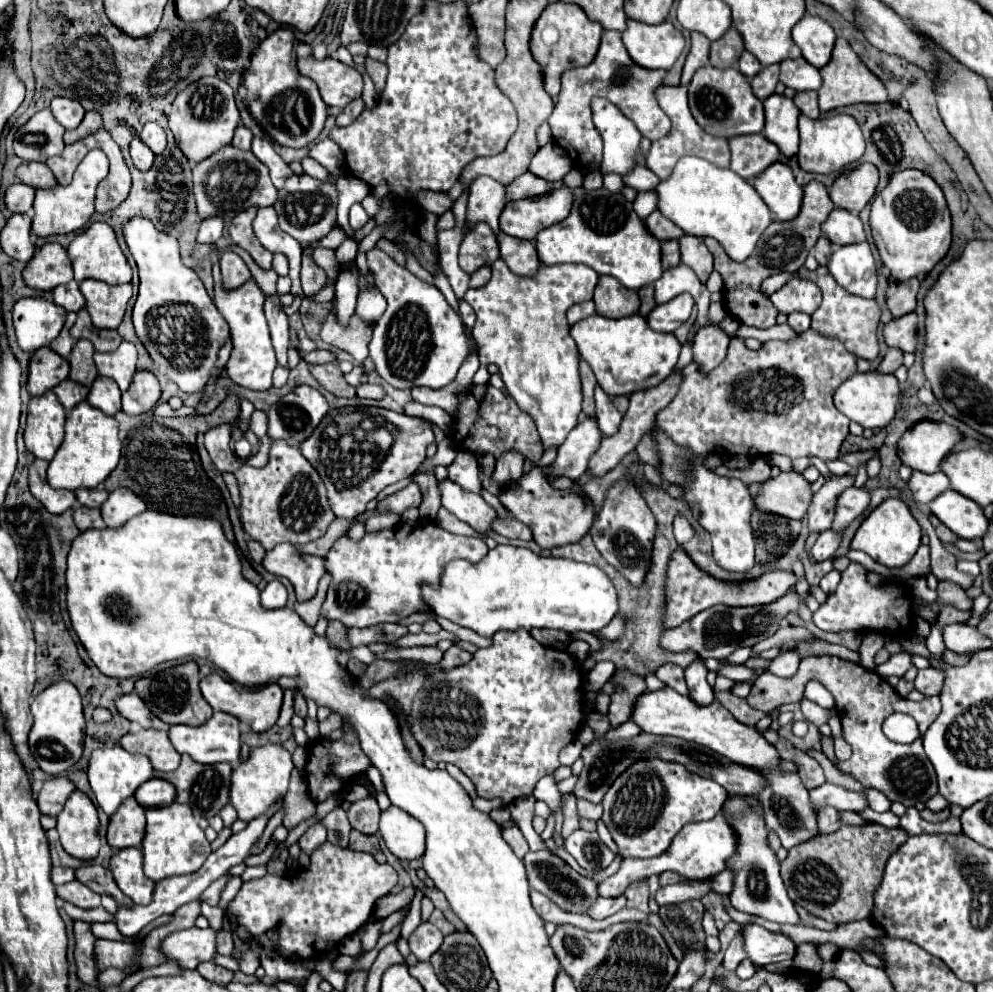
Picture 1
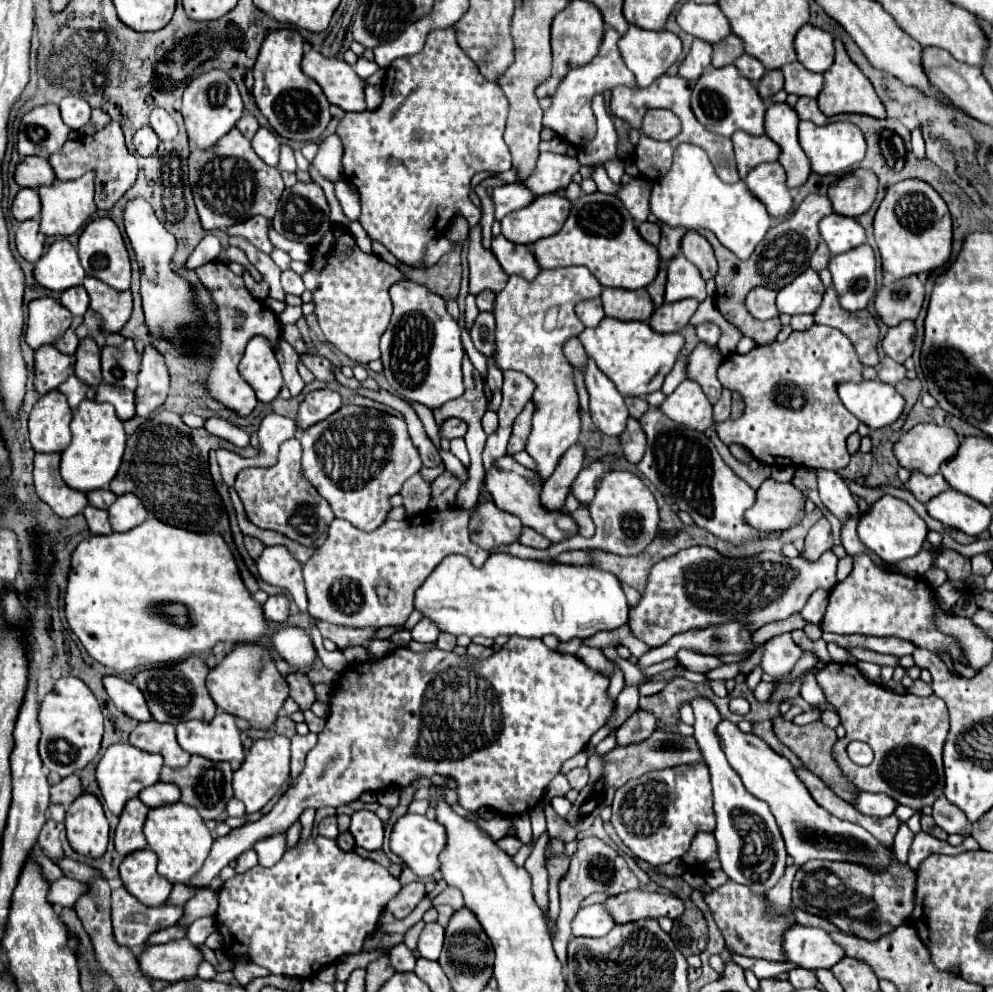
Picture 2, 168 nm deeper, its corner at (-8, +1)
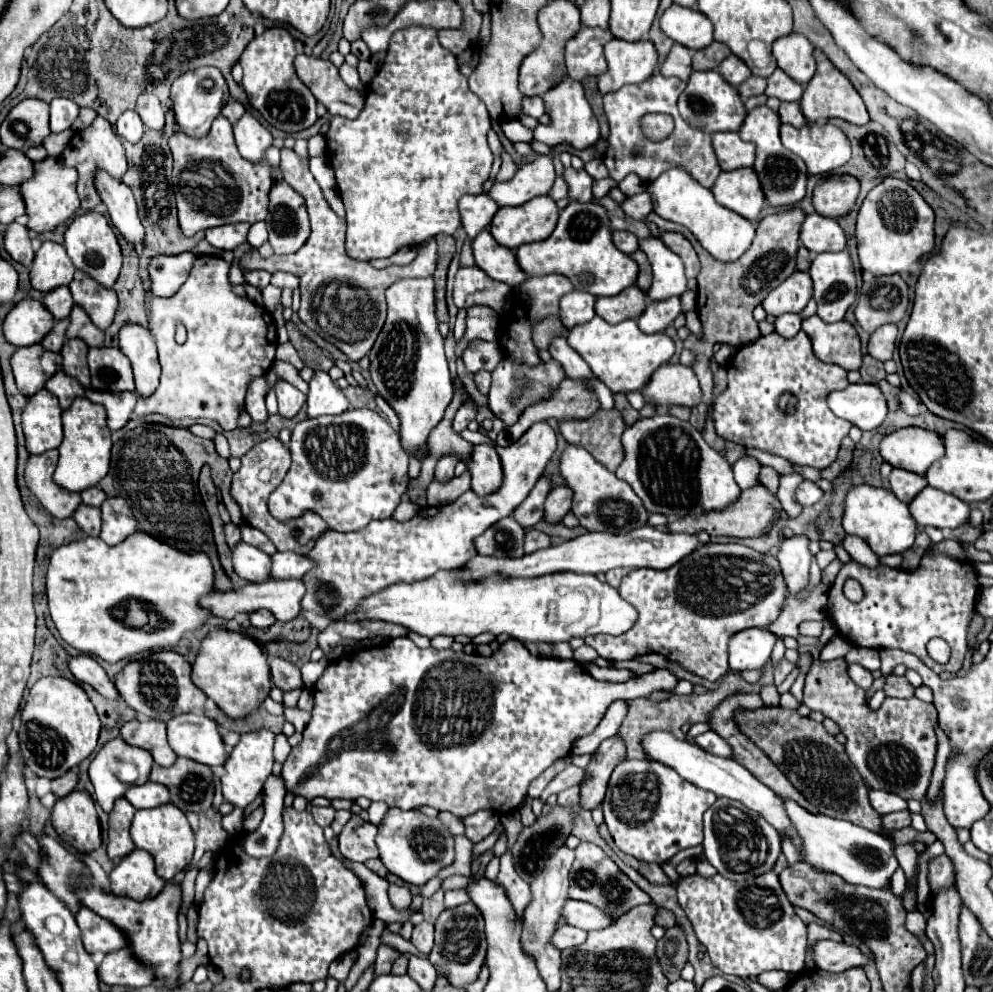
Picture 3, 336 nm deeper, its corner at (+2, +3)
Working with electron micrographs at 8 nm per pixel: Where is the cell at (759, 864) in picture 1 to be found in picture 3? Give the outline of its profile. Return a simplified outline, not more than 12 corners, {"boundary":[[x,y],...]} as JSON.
{"boundary":[[742,803],[704,815],[704,855],[726,879],[770,871],[778,833]]}

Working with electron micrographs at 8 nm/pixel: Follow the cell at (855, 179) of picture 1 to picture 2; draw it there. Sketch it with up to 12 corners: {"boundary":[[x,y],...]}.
{"boundary":[[870,169],[838,177],[828,197],[836,213],[858,217],[878,193]]}

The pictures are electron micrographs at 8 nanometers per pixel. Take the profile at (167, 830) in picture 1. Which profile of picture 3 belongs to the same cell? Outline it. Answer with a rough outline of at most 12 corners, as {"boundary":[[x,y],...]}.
{"boundary":[[172,803],[136,811],[130,837],[170,881],[196,835]]}

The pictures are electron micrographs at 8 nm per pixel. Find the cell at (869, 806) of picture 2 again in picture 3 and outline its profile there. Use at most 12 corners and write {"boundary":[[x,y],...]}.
{"boundary":[[870,791],[870,803],[880,815],[906,809],[894,793]]}

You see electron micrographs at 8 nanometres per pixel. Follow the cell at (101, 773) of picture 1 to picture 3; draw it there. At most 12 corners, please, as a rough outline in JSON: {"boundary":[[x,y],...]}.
{"boundary":[[120,737],[90,763],[96,801],[106,813],[132,785],[144,785],[150,751]]}

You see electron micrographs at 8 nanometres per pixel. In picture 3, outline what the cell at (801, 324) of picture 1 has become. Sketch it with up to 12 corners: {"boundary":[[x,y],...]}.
{"boundary":[[778,315],[778,335],[790,339],[800,331],[800,315]]}

